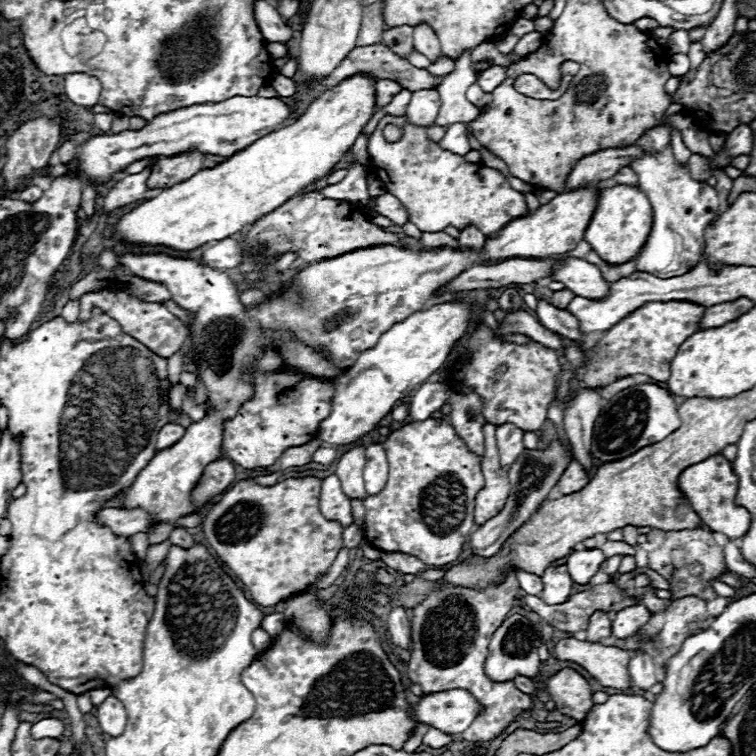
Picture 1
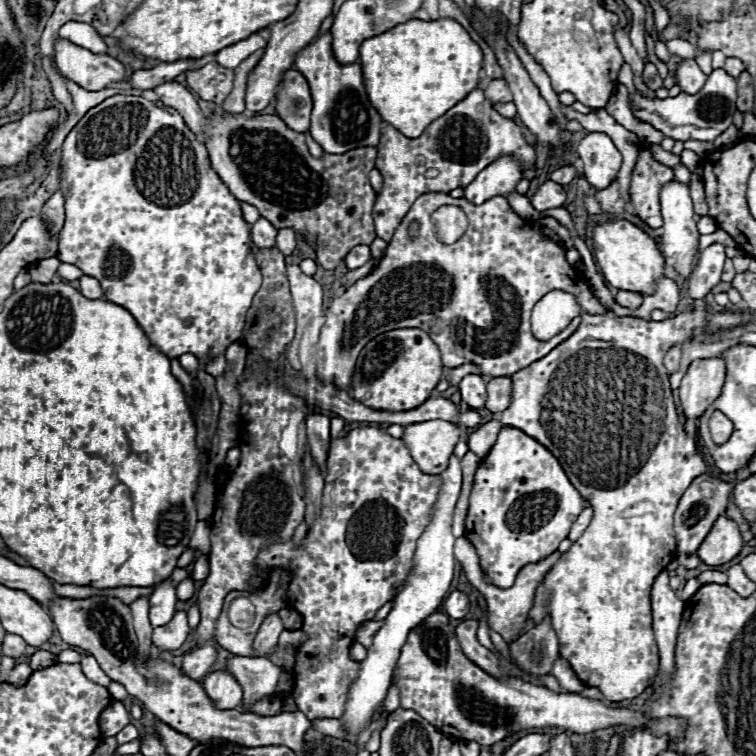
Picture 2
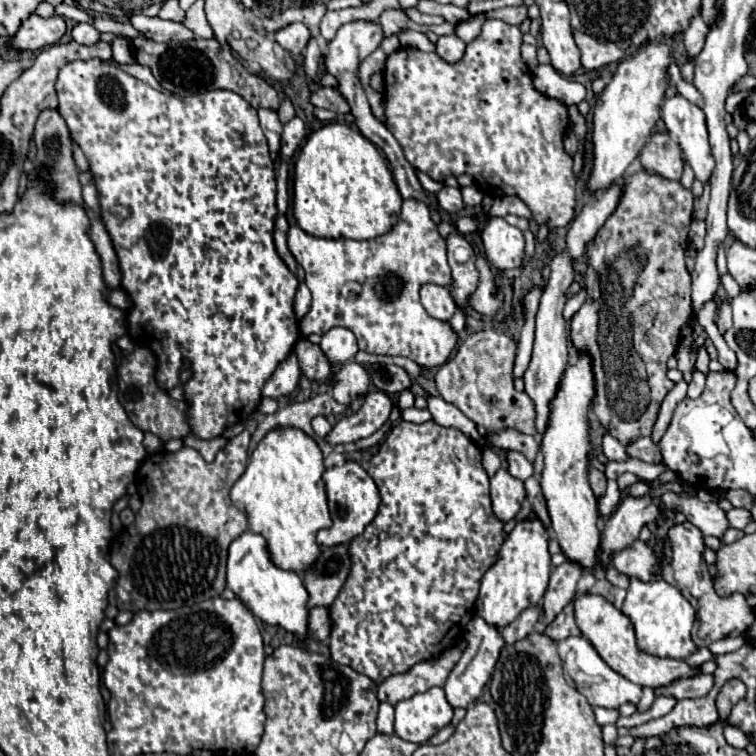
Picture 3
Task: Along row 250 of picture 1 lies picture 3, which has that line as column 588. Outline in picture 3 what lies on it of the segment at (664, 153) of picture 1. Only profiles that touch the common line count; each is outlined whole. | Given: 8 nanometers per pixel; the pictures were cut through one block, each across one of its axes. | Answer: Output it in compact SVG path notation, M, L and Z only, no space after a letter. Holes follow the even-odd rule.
M568 636L568 638L560 640L558 642L558 654L560 654L562 662L566 664L566 678L568 678L568 682L588 698L590 706L618 708L618 706L622 706L626 702L632 702L632 704L638 704L640 702L642 688L638 684L632 684L630 680L626 680L618 672L614 672L598 656L598 652L594 650L594 646L584 636ZM578 682L584 682L584 684L578 684Z

